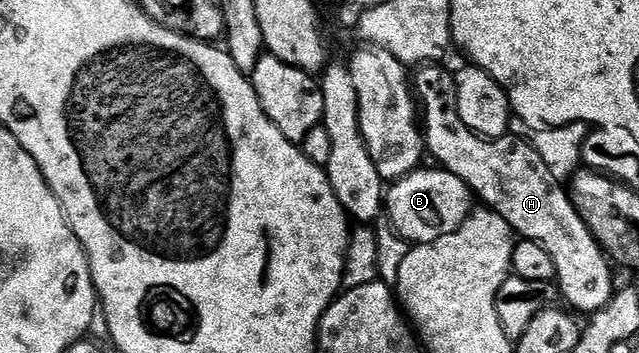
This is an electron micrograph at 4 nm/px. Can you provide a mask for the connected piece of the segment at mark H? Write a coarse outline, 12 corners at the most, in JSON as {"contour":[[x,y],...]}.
{"contour":[[455,73],[414,74],[427,153],[554,260],[563,301],[608,305],[613,267],[523,137],[458,116]]}

